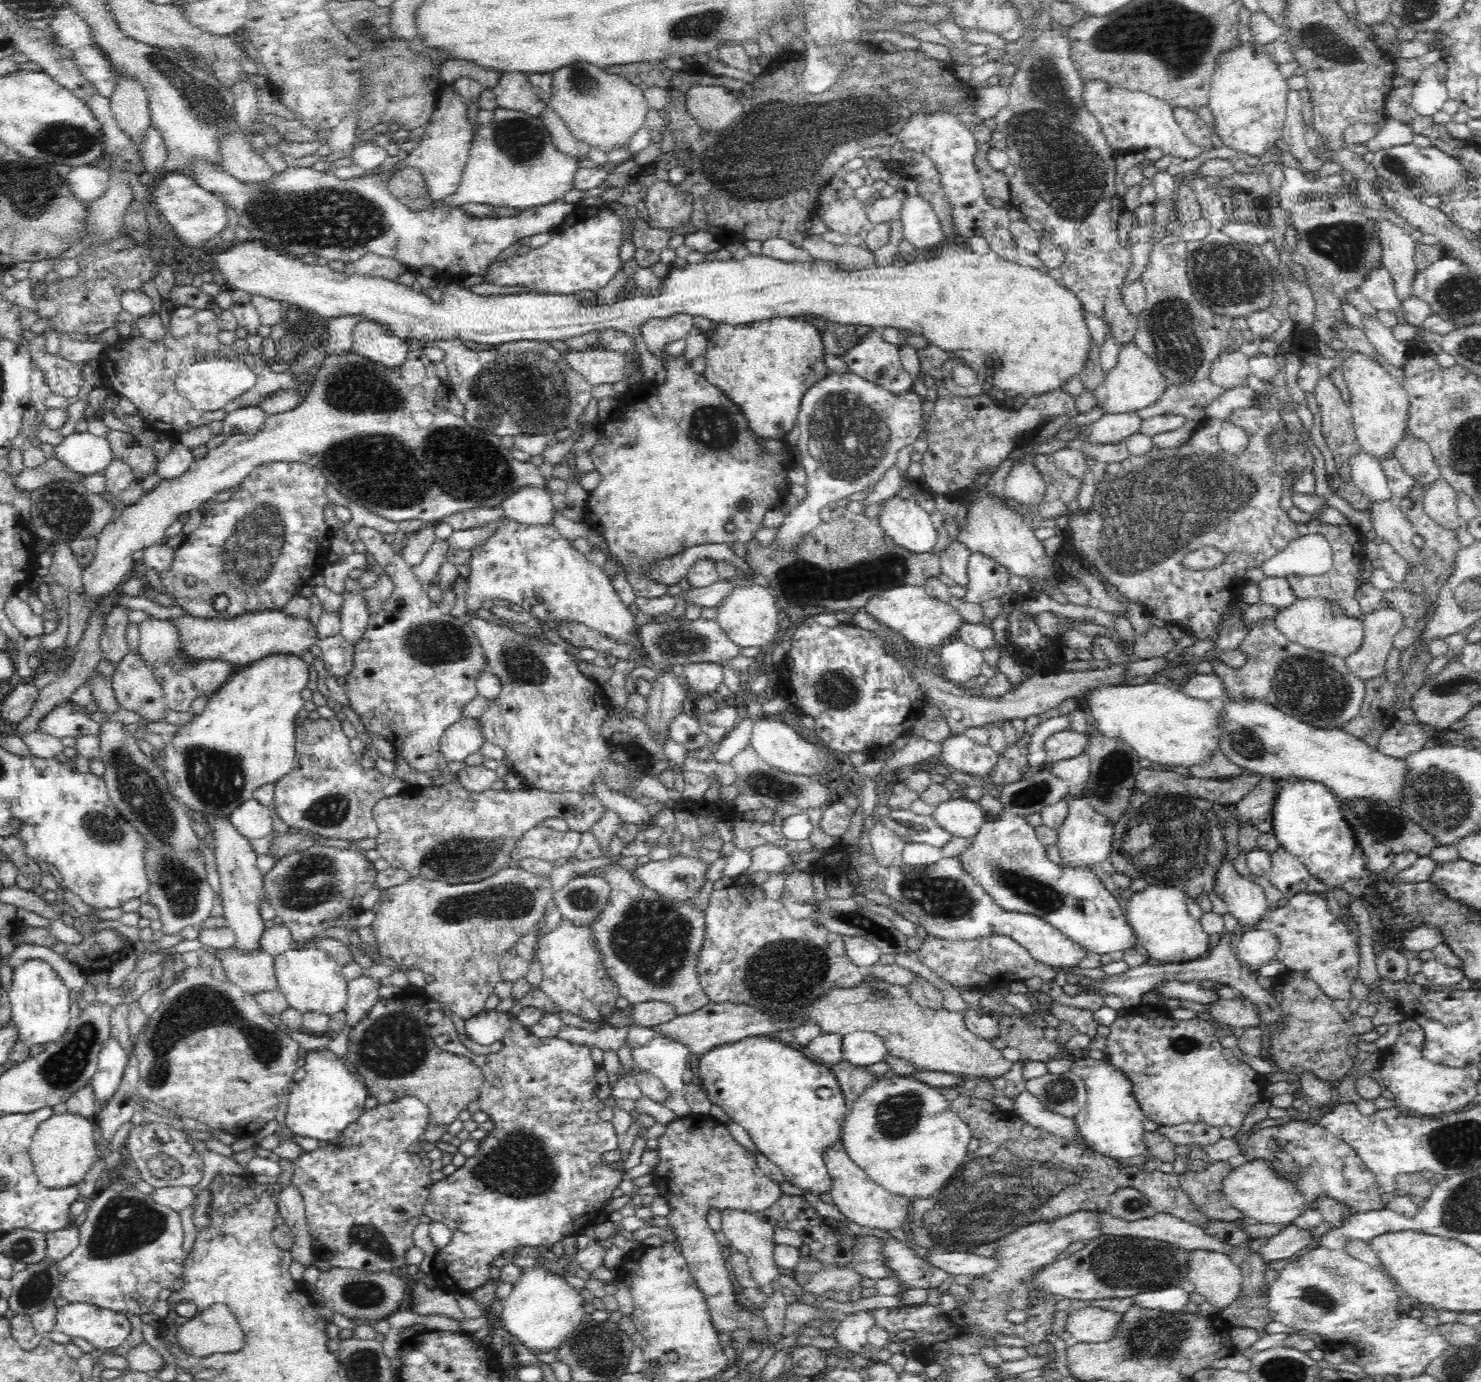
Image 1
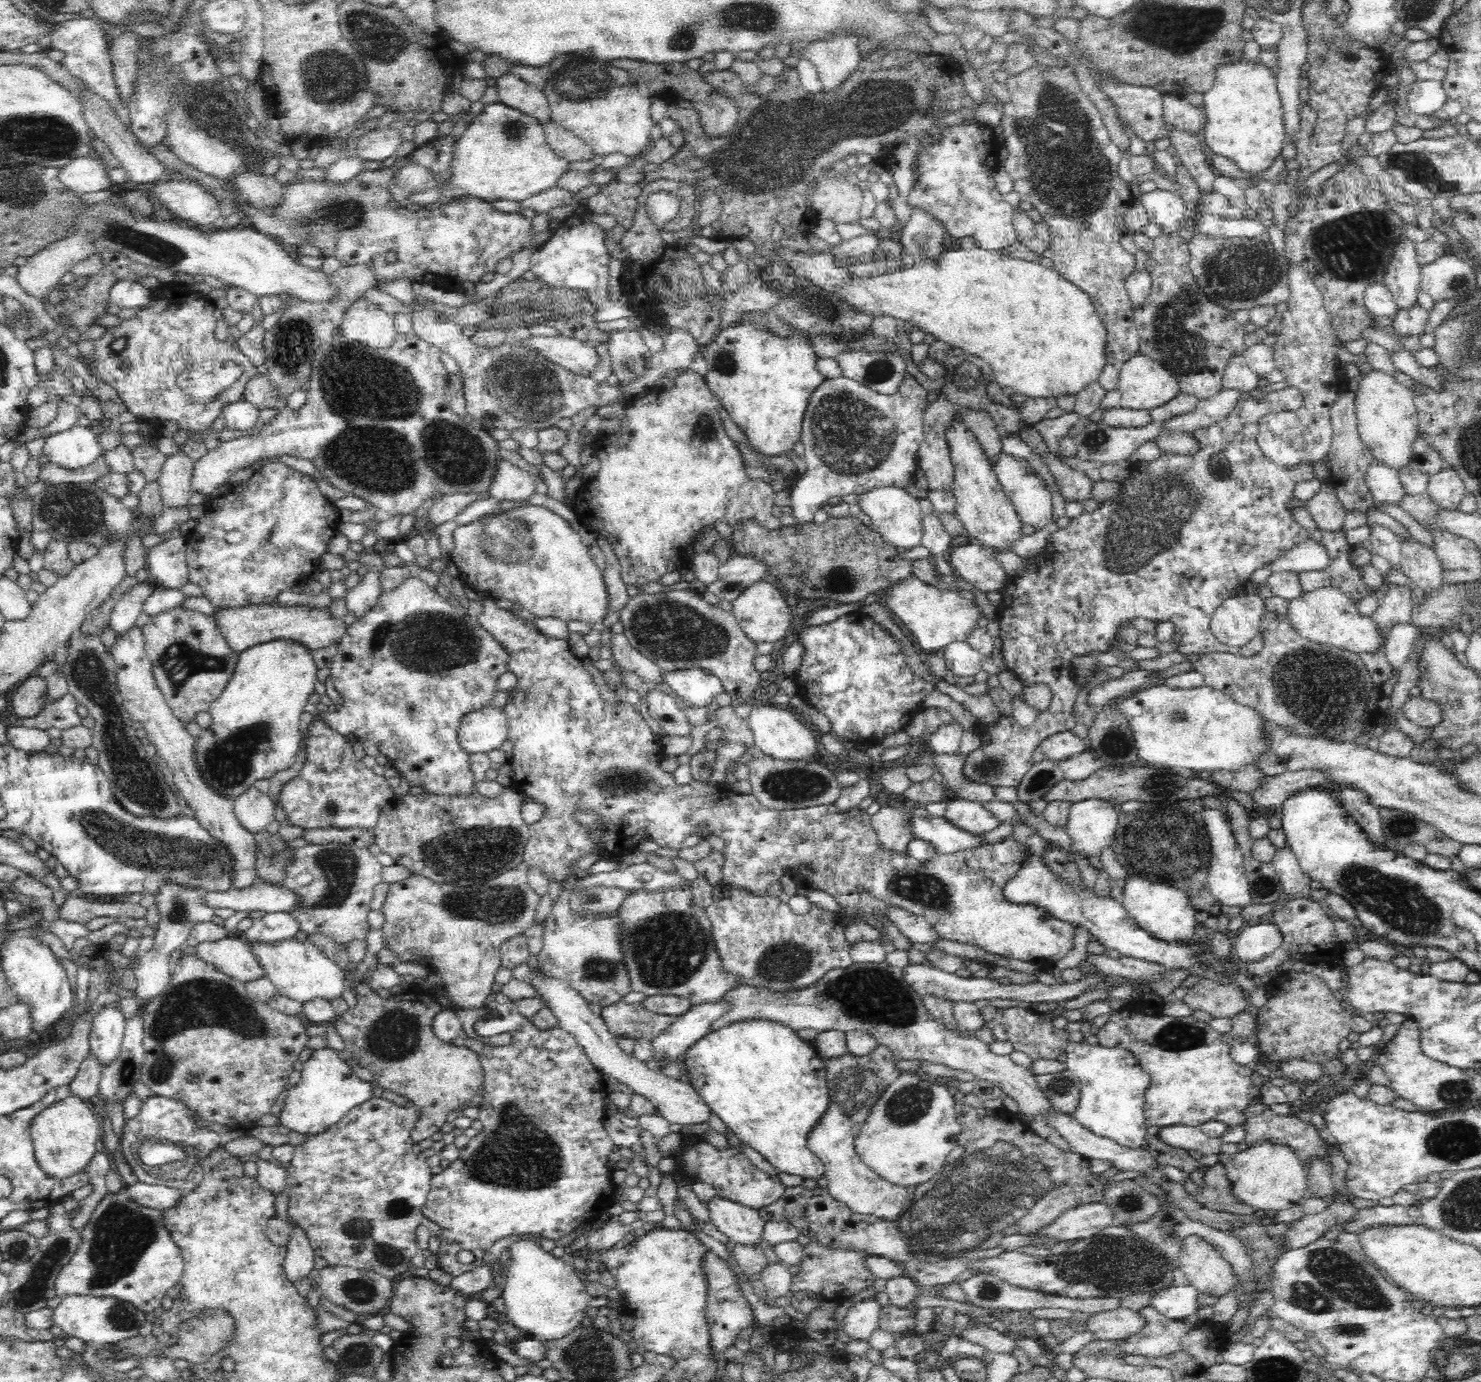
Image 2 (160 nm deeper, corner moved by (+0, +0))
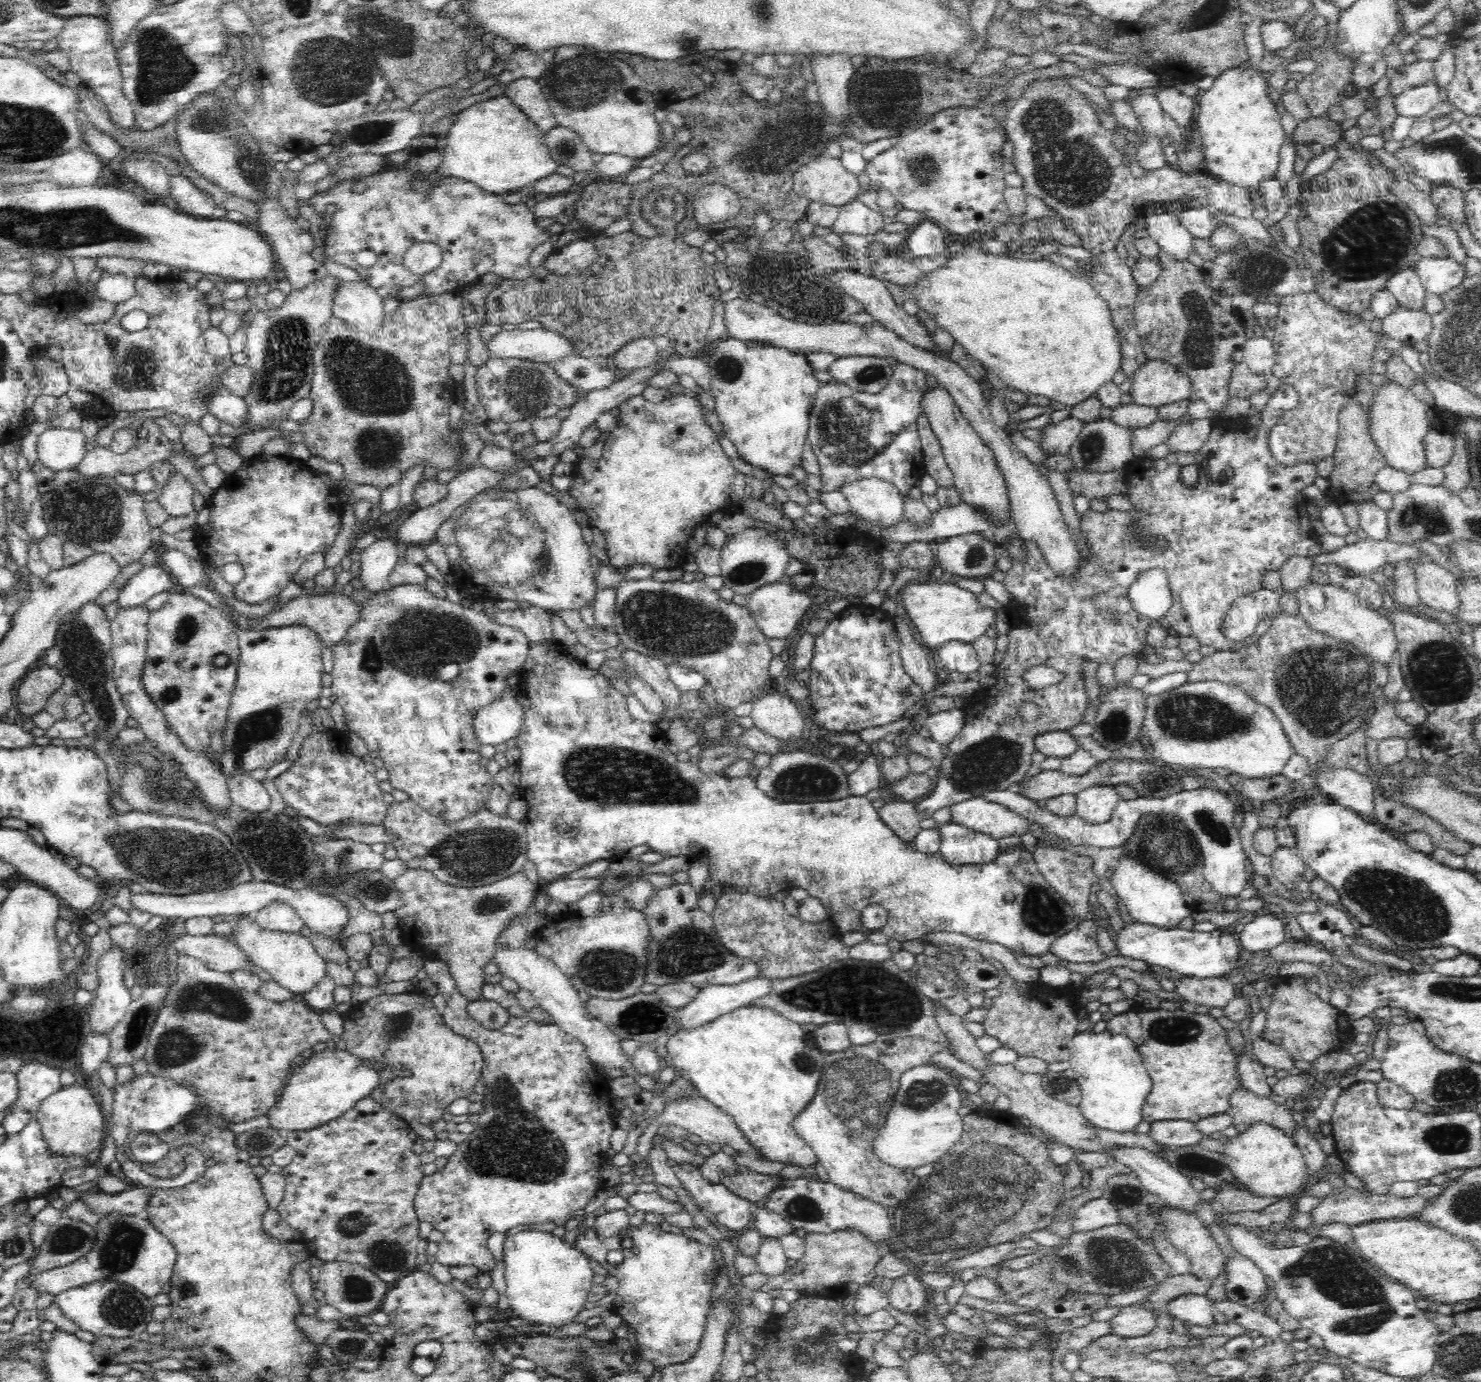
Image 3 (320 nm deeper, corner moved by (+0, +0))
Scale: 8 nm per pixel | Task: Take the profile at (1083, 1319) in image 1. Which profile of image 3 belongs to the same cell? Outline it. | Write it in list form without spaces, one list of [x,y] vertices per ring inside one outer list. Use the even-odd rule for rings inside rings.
[[[1131,1305],[1120,1309],[1120,1312],[1109,1320],[1110,1332],[1124,1338],[1148,1334],[1155,1325],[1156,1313]]]

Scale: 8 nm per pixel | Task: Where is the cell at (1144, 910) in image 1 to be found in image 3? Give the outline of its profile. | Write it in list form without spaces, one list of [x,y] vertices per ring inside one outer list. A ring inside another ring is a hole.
[[[1123,856],[1114,870],[1111,884],[1124,902],[1127,912],[1135,921],[1166,930],[1180,926],[1180,922],[1192,916],[1193,910],[1186,904],[1182,889],[1175,883],[1143,866],[1135,858]]]

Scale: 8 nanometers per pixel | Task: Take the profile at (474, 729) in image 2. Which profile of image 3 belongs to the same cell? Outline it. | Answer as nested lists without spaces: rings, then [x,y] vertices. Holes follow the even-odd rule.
[[[507,688],[500,700],[488,703],[478,710],[472,722],[476,743],[484,744],[484,746],[498,746],[498,744],[507,743],[510,739],[518,737],[522,728],[524,709],[516,696],[517,691]]]

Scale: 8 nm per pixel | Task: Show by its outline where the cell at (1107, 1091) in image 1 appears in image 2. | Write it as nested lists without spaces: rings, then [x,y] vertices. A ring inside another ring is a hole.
[[[1086,1040],[1070,1042],[1065,1048],[1067,1070],[1079,1079],[1081,1098],[1072,1116],[1090,1133],[1113,1141],[1128,1150],[1137,1150],[1148,1143],[1148,1124],[1144,1115],[1144,1092],[1150,1077],[1140,1069],[1138,1062],[1127,1050],[1104,1048]]]

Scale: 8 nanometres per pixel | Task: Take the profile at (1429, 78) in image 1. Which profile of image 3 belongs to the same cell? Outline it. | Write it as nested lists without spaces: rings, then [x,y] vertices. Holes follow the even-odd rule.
[[[1428,81],[1414,88],[1407,88],[1394,102],[1398,115],[1422,117],[1441,102],[1440,84]]]

